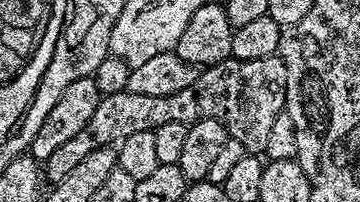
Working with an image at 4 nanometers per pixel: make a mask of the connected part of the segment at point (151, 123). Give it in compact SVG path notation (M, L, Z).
M277 55L265 59L237 59L230 56L227 60L204 68L199 78L190 87L176 91L174 95L137 95L128 89L108 97L100 96L97 111L73 139L53 151L45 162L45 177L54 183L65 179L85 160L89 151L97 147L115 145L129 139L129 135L140 131L155 131L165 123L200 121L216 117L225 123L227 136L237 139L244 150L251 155L266 154L269 147L269 134L277 115L287 108L287 72L285 63Z

